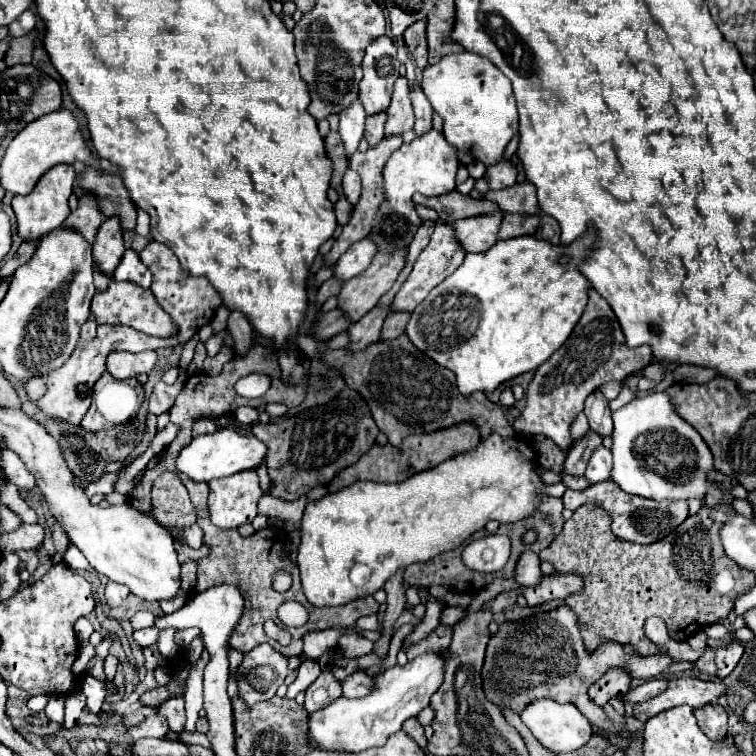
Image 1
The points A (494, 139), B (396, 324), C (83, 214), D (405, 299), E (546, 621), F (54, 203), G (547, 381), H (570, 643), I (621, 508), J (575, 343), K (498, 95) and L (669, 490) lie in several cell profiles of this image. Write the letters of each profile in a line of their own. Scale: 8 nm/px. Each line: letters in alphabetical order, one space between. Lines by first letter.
A K
B
C
D
E H
F
G J
I
L

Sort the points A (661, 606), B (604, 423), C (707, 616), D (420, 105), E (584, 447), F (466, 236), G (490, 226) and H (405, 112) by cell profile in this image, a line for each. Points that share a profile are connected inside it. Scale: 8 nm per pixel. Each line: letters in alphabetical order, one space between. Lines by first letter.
A C
B
D
E
F G
H

